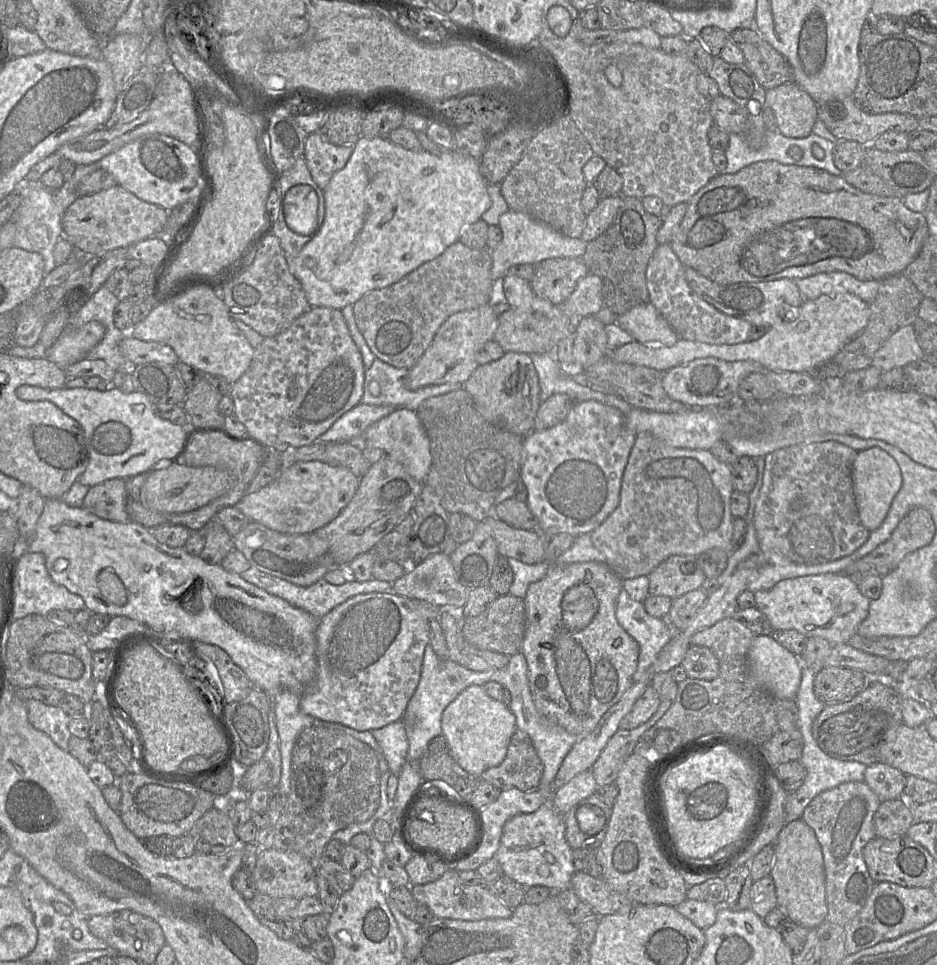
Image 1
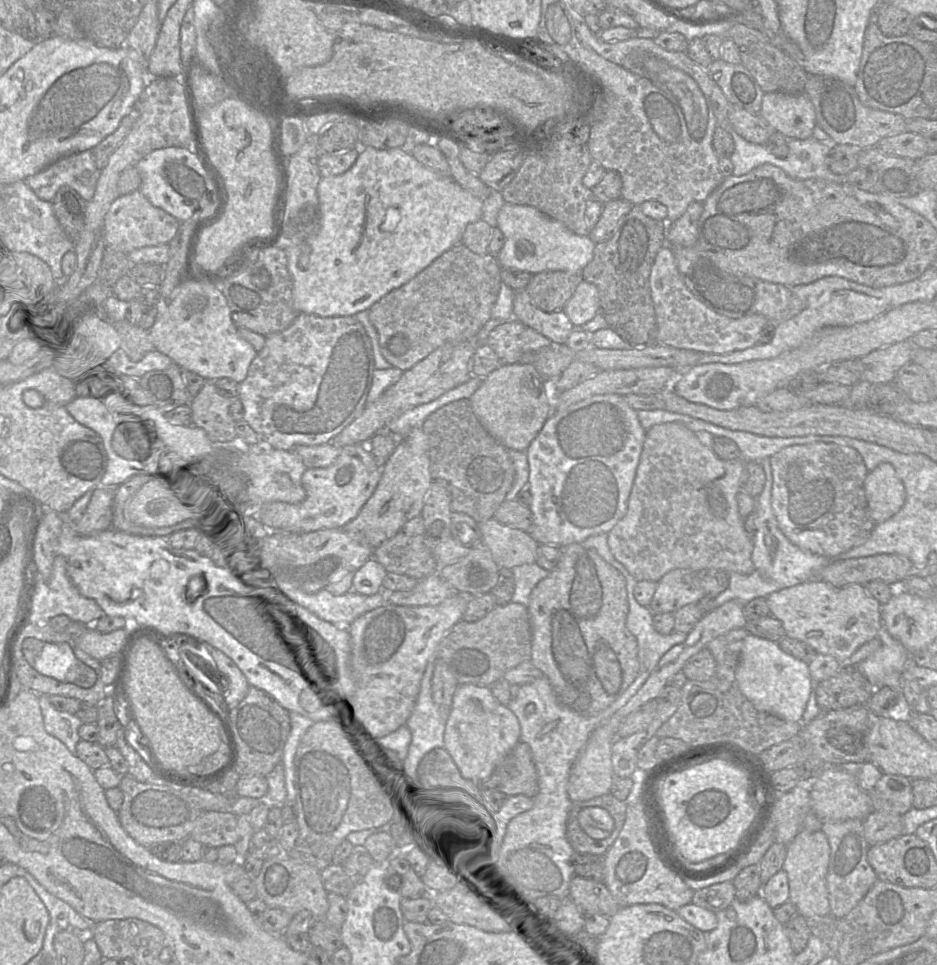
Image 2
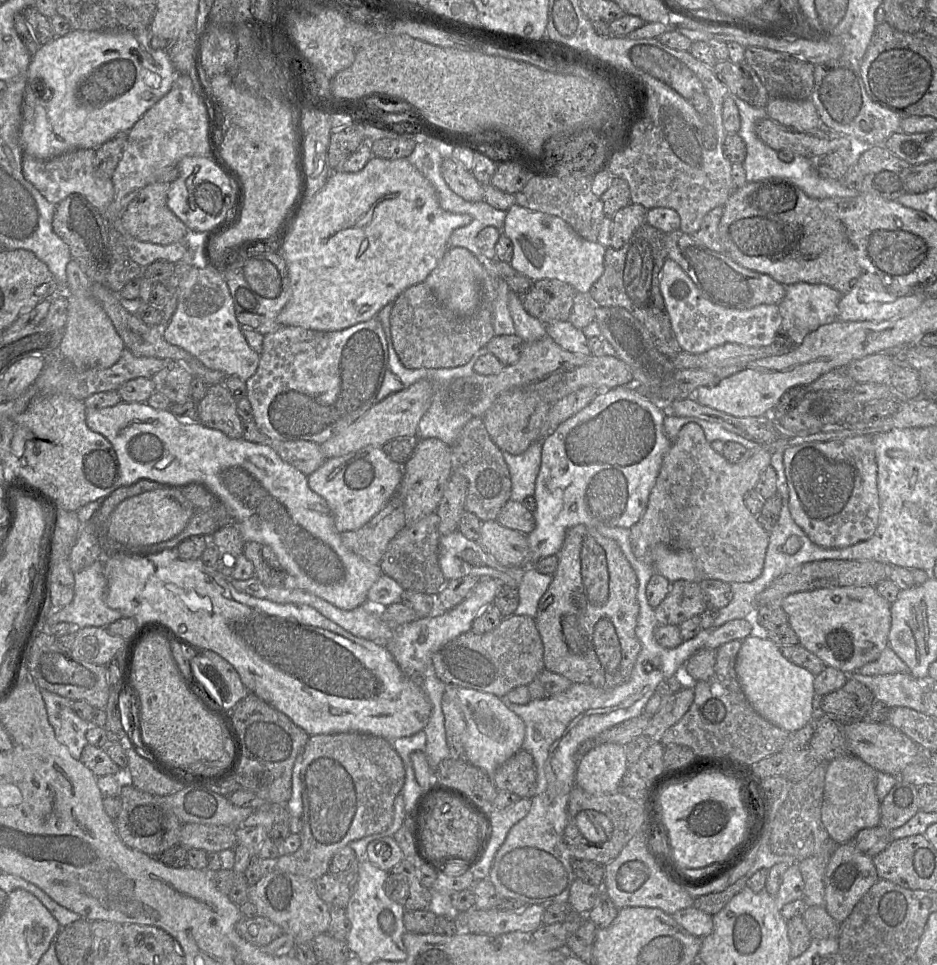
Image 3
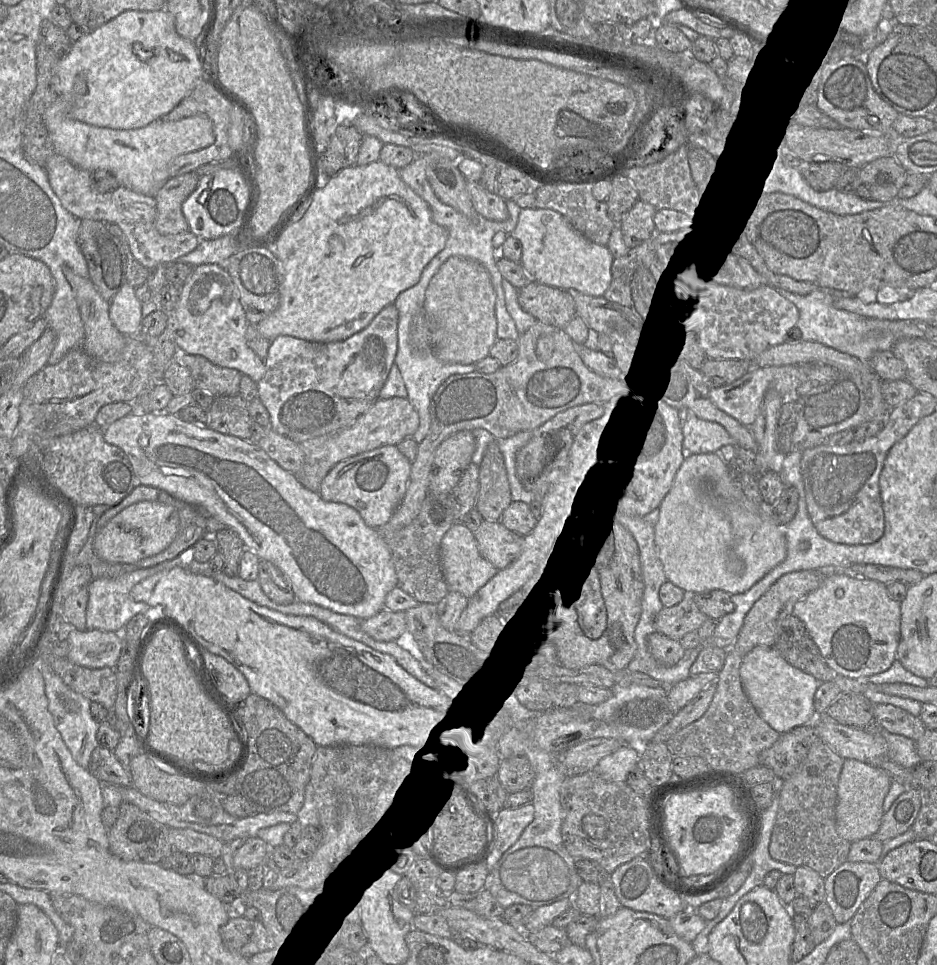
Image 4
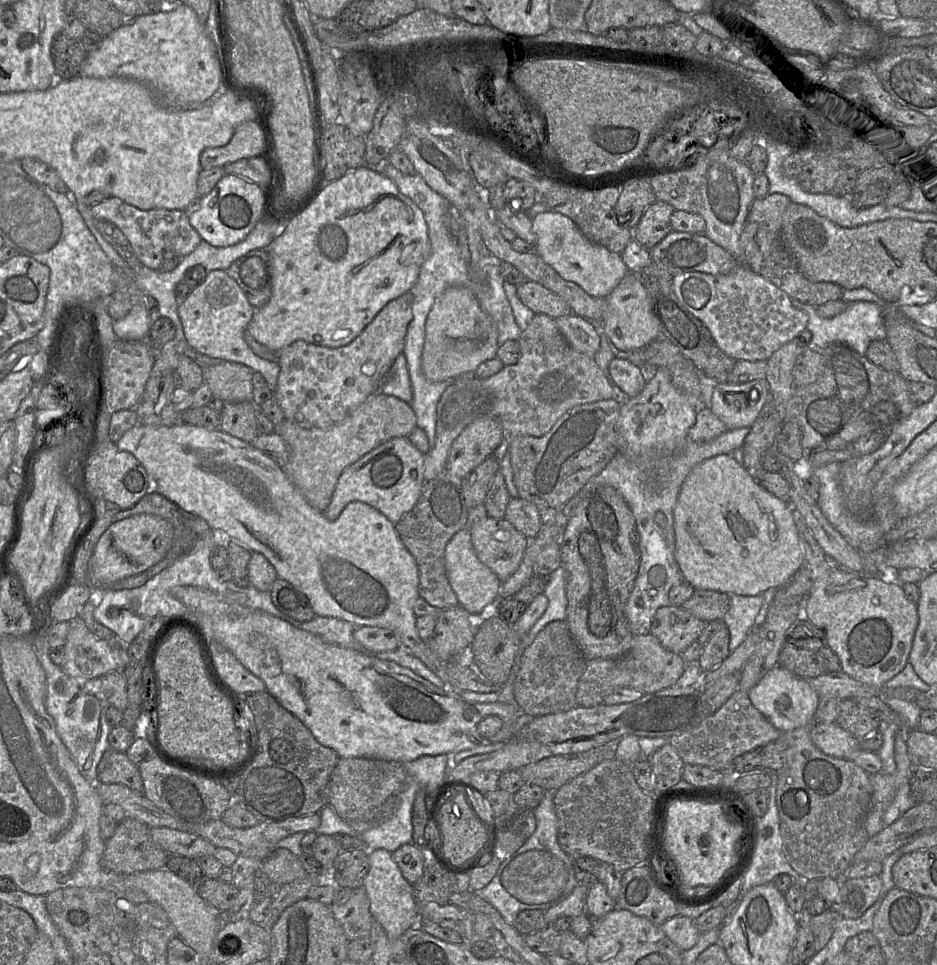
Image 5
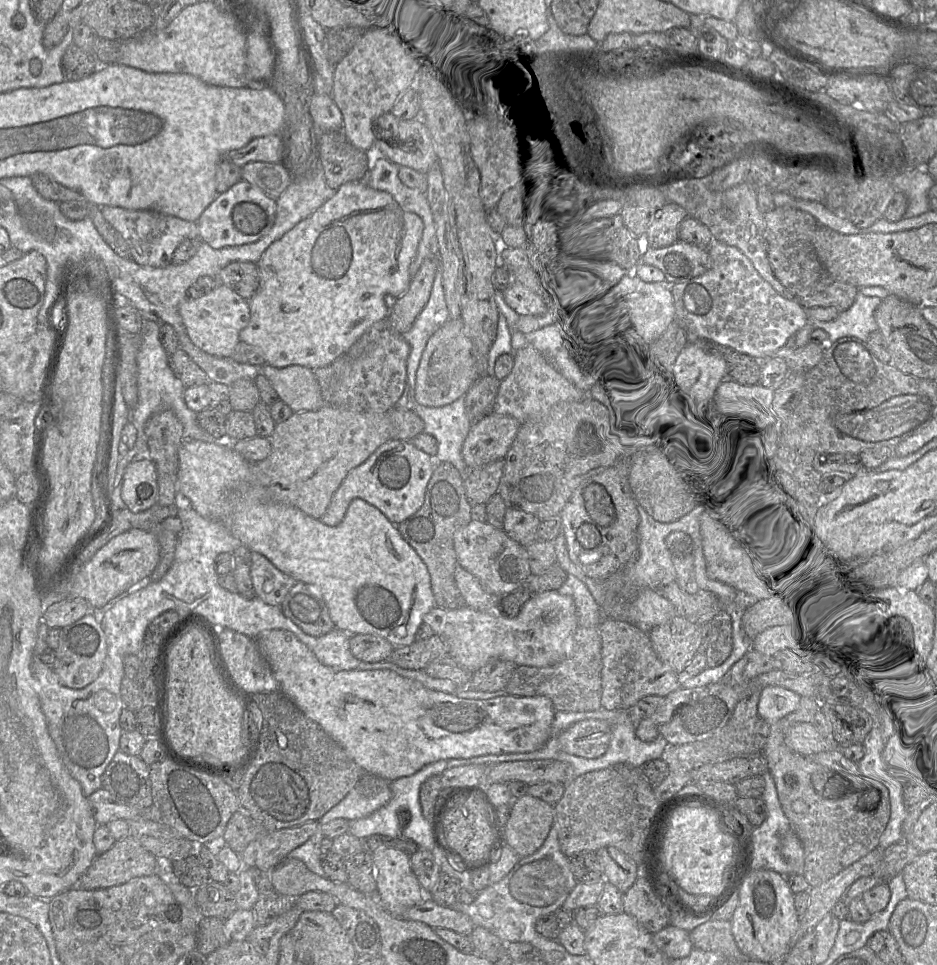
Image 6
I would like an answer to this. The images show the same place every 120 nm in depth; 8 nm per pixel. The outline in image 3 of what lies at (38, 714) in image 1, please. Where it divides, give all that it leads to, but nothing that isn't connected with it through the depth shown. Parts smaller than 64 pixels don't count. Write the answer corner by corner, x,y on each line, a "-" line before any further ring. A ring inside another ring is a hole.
44,689
40,691
56,739
68,748
74,759
80,760
82,750
88,744
86,732
91,727
90,722
75,713
72,700

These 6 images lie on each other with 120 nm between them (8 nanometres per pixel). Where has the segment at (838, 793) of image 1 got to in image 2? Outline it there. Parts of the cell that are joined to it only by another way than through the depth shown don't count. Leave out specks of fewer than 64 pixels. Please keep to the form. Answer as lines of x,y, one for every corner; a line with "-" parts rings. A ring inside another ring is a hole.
863,820
823,822
821,831
826,835
830,846
827,873
830,915
842,919
859,903
878,878
867,860
870,845
864,836

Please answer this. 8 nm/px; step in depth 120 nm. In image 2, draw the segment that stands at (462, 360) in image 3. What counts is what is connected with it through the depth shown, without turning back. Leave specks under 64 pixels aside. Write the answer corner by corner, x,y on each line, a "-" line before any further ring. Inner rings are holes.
461,243
444,252
413,279
389,292
368,310
369,319
378,333
383,357
392,367
405,372
445,343
463,342
475,337
491,318
501,281
501,267
495,256
476,254

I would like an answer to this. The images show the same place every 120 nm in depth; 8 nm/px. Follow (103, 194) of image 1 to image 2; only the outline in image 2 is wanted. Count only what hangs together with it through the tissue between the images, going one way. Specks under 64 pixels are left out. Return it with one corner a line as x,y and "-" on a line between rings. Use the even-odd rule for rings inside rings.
139,191
118,196
104,219
105,248
129,253
132,250
168,244
175,236
179,221
164,210
153,206

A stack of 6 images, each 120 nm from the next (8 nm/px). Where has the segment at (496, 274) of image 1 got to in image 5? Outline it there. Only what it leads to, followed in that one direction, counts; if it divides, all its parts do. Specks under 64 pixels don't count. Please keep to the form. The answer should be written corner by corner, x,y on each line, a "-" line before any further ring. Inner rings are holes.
542,212
532,219
536,235
534,251
564,280
572,282
593,297
607,297
629,270
617,254
590,241
567,216
558,212

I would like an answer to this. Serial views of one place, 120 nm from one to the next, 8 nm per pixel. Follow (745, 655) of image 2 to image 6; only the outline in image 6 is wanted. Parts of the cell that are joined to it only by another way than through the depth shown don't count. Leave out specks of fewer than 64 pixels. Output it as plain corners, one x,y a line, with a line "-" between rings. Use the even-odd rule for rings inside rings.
766,686
762,689
758,703
758,715
768,723
776,723
795,712
802,696
780,686

